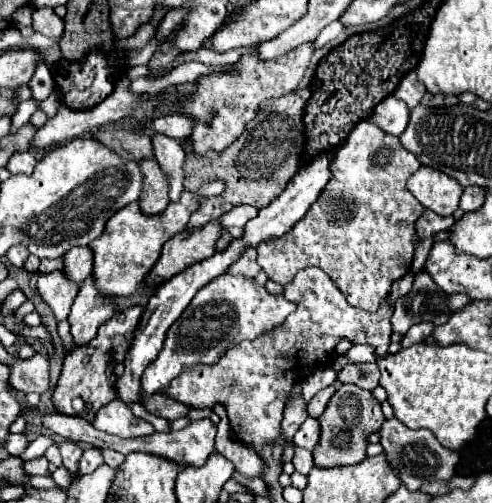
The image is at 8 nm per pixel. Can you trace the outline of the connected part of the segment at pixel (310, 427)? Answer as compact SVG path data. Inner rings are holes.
M306 418L306 422L298 428L298 432L294 434L294 438L292 438L292 442L296 444L296 446L302 446L302 448L306 448L306 450L314 450L314 446L316 446L316 442L318 442L318 432L320 432L320 424L318 424L318 420L314 420L314 418Z

